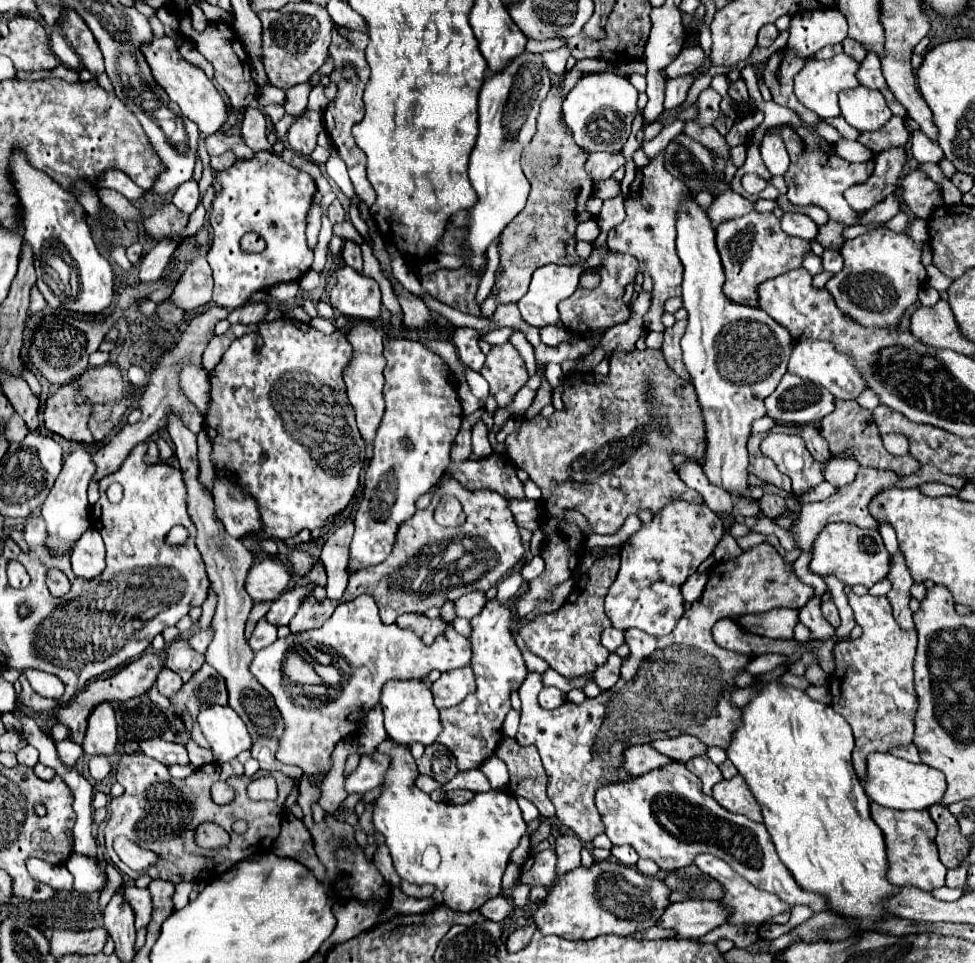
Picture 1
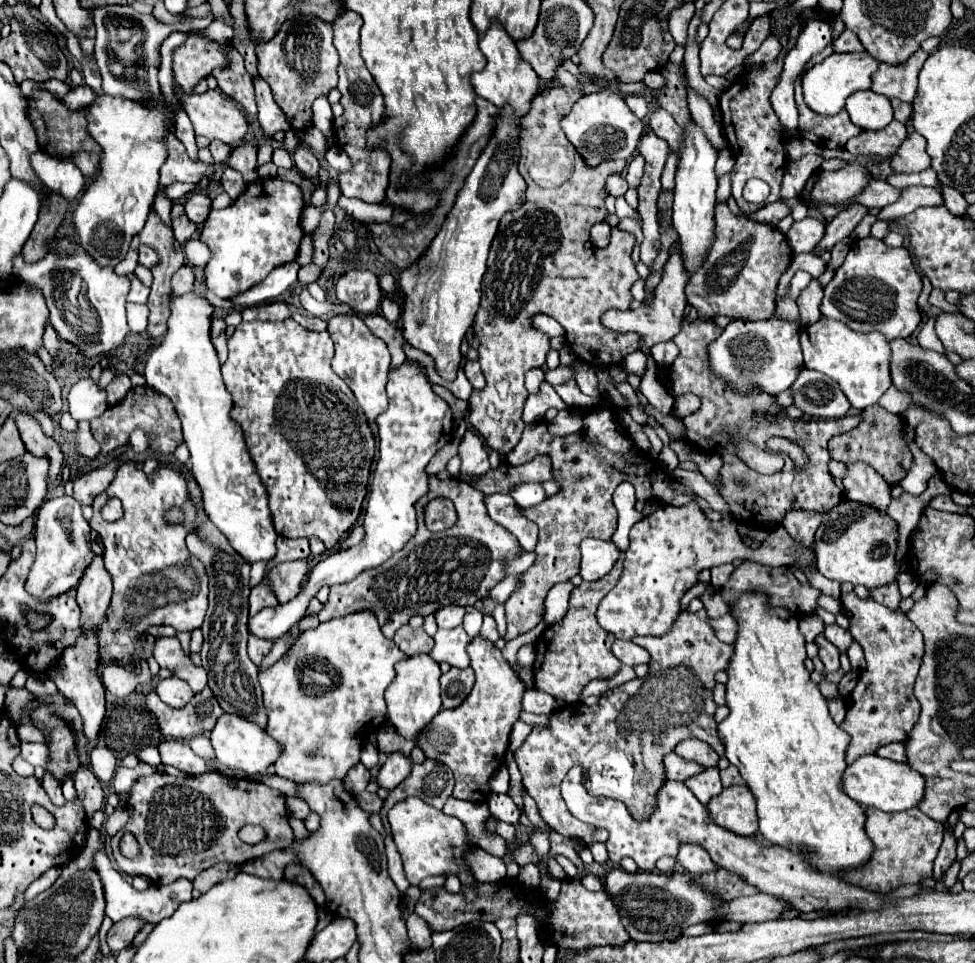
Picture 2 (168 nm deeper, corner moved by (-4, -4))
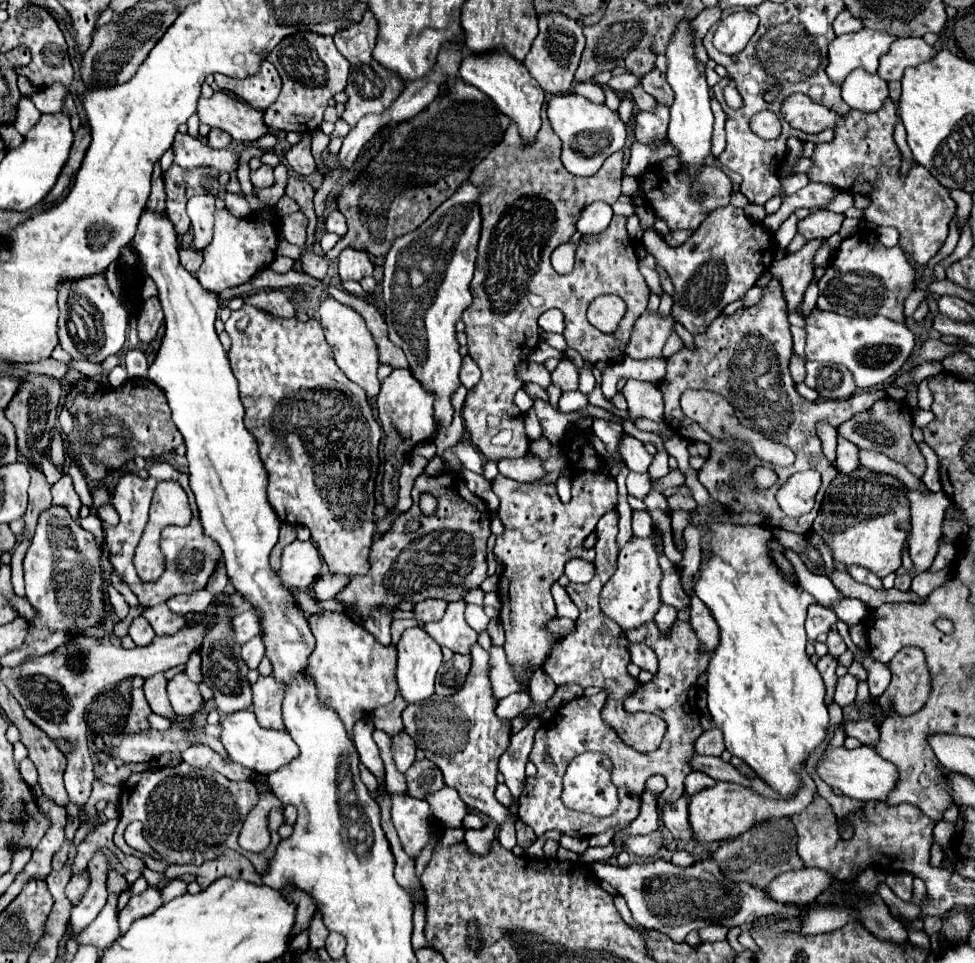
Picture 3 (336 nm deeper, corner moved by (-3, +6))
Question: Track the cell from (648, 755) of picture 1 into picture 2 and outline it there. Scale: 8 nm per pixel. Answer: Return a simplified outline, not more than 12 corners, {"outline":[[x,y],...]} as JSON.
{"outline":[[664,756],[666,780],[686,780],[704,766],[680,758]]}

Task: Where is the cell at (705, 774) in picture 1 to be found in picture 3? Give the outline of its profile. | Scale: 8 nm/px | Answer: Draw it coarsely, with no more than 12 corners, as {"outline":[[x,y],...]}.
{"outline":[[691,772],[685,780],[685,794],[693,796],[715,780],[703,772]]}

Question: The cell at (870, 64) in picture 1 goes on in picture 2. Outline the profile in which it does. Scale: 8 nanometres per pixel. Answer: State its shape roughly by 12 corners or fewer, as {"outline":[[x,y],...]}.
{"outline":[[918,50],[904,66],[880,64],[872,90],[912,102],[928,56]]}

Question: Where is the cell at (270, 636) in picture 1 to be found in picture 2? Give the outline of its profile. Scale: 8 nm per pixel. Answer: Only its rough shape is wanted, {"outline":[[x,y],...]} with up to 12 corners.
{"outline":[[250,634],[248,654],[256,666],[268,656],[274,640]]}

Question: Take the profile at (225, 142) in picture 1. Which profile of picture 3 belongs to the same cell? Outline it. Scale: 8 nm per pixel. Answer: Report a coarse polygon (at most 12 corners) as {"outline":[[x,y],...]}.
{"outline":[[211,128],[211,148],[227,148],[231,138],[225,130]]}

